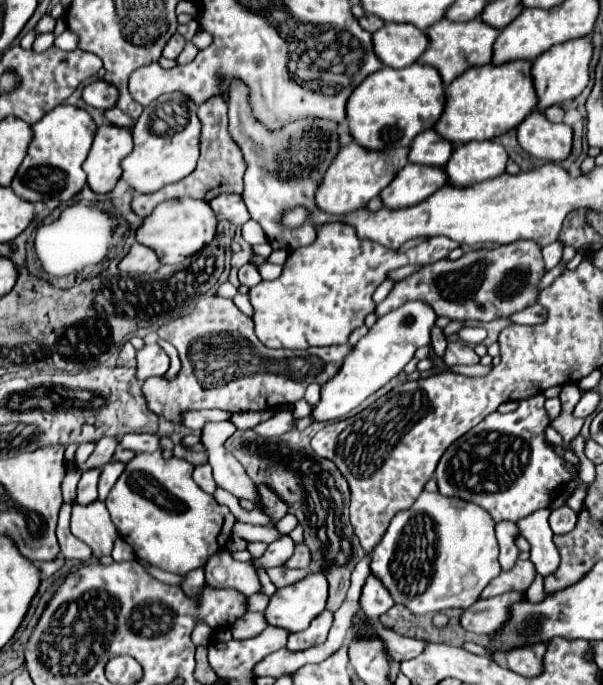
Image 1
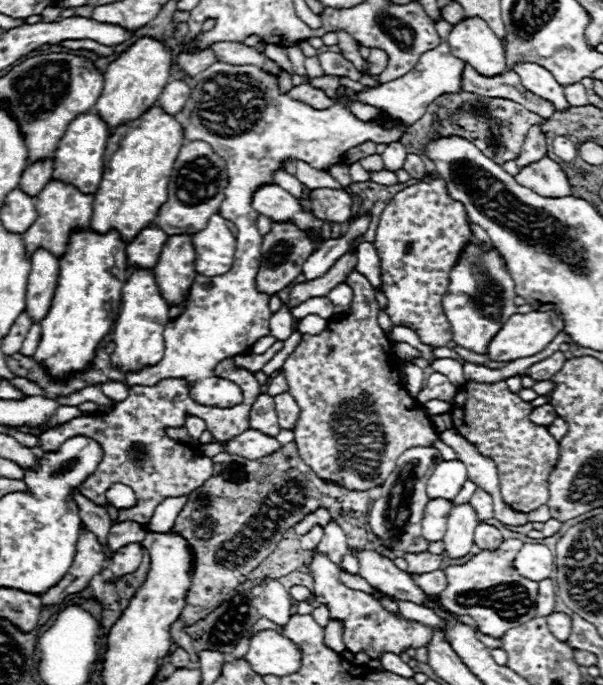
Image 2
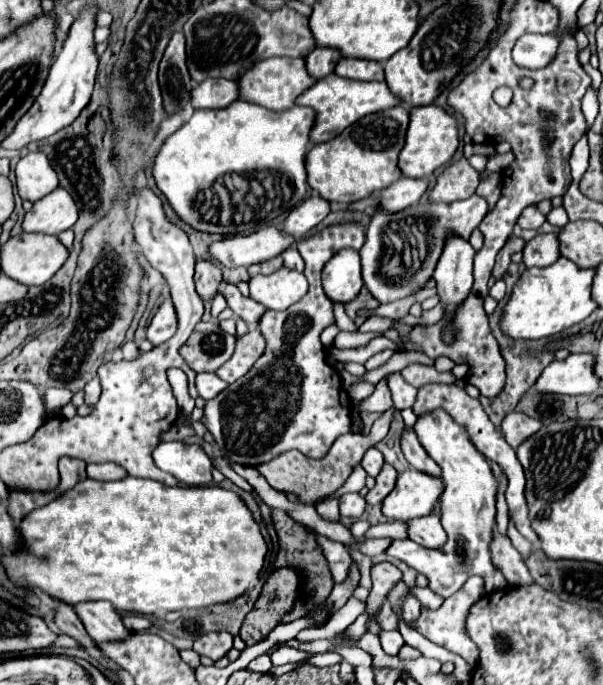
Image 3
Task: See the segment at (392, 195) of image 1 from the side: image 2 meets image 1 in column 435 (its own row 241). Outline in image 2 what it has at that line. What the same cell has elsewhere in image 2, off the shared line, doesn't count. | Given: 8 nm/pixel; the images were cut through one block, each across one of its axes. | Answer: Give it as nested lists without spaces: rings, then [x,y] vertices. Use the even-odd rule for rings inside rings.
[[[176,234],[166,240],[158,264],[154,266],[154,276],[170,306],[188,298],[192,280],[196,278],[192,234]]]

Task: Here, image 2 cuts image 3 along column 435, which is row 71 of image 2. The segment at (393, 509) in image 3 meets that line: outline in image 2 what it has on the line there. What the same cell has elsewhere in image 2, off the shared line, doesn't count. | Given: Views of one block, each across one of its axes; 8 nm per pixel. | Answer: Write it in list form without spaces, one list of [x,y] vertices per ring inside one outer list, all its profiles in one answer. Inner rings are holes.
[[[480,18],[458,22],[452,28],[450,36],[448,36],[448,44],[450,44],[450,50],[452,50],[452,54],[456,58],[460,58],[462,62],[470,64],[482,76],[498,76],[498,74],[504,74],[508,70],[506,68],[506,60],[504,60],[506,52],[504,52],[504,46],[502,46],[500,38]]]

